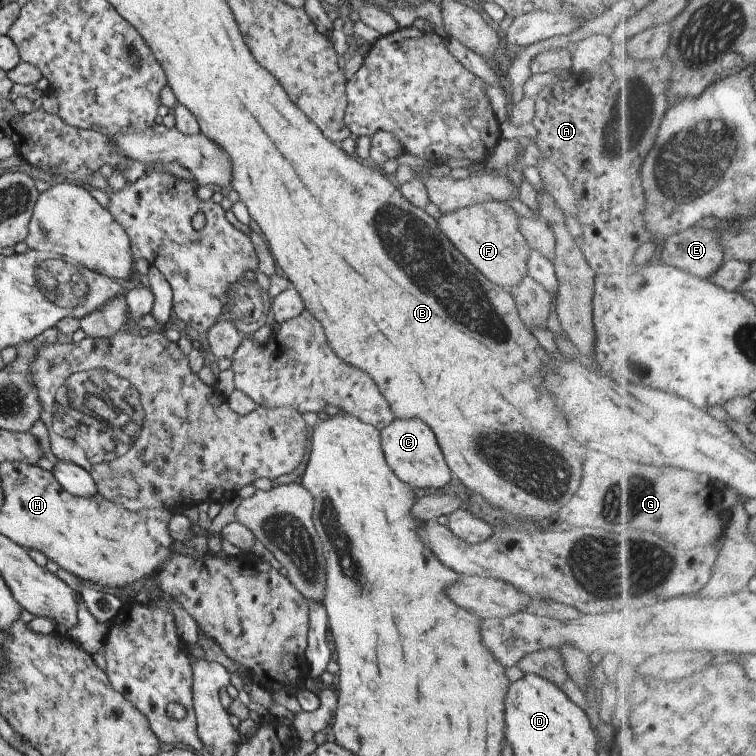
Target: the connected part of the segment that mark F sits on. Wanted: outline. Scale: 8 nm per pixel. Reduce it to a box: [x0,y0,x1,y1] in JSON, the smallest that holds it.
[435,200,530,290]

